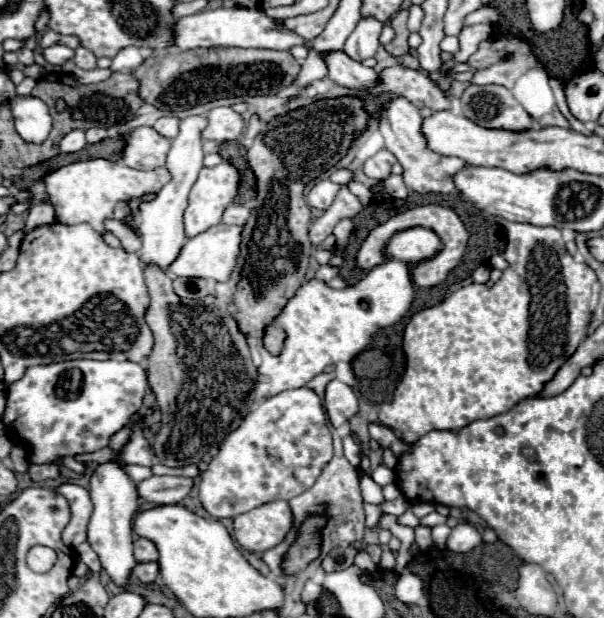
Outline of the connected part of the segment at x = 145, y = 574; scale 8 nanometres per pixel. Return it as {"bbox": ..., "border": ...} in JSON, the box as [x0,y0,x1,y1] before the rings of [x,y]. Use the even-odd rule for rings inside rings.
{"bbox":[134,563,158,585],"border":[[[148,563],[148,565],[136,565],[134,575],[140,579],[140,583],[150,585],[150,583],[154,583],[154,581],[156,581],[156,575],[158,575],[158,565],[156,565],[156,563]]]}

